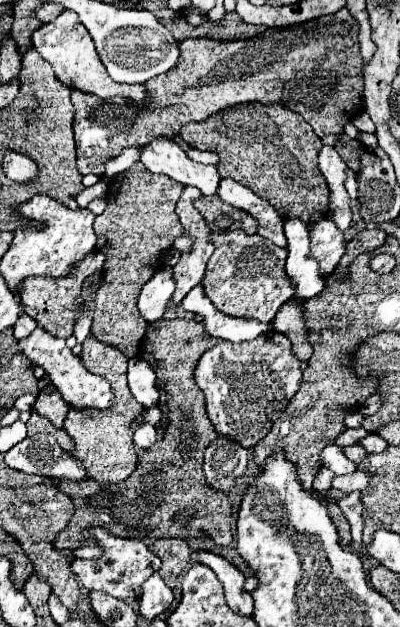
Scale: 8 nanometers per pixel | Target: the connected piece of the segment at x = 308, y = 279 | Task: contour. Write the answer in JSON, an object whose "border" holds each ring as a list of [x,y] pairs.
{"border":[[[297,219],[283,223],[287,239],[285,273],[295,287],[295,297],[315,297],[325,289],[325,279],[319,273],[319,263],[309,257],[309,233]]]}

